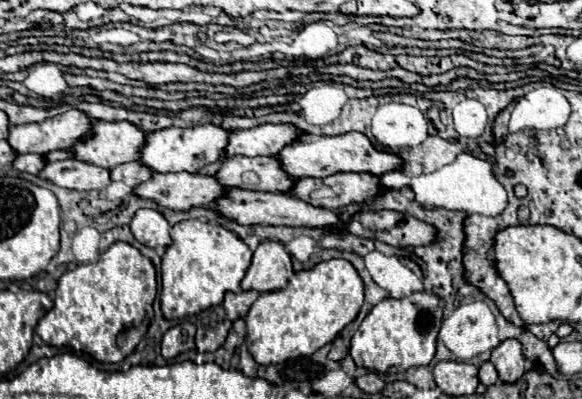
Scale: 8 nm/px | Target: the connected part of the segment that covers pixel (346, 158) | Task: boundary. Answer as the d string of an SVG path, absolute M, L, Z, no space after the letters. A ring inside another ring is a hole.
M347 132L338 136L317 136L305 134L301 140L295 140L283 152L279 152L279 160L283 160L283 168L291 172L291 176L315 176L325 178L335 172L367 172L367 174L385 174L391 170L401 170L403 158L377 150L371 140L361 132Z

